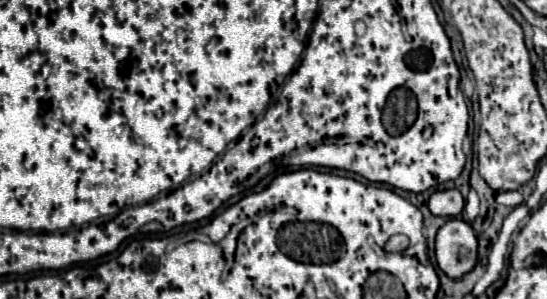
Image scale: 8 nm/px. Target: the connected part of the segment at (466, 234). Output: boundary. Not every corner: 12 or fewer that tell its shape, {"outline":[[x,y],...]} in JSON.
{"outline":[[448,220],[436,234],[436,262],[462,278],[478,260],[472,226]]}

